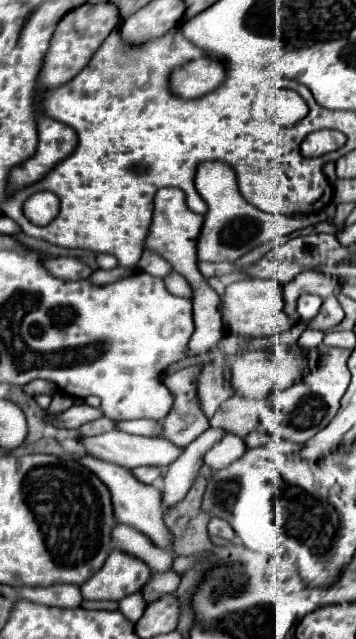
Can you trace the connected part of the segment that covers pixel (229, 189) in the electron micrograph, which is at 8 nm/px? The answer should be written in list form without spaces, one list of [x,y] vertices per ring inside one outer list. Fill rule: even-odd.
[[[204,162],[198,166],[196,174],[196,190],[208,204],[208,212],[204,216],[204,226],[198,236],[198,262],[234,262],[236,258],[244,256],[248,250],[284,238],[296,230],[306,226],[314,226],[326,220],[326,214],[296,214],[296,216],[276,216],[270,212],[262,212],[248,204],[236,186],[234,170],[224,162]]]

